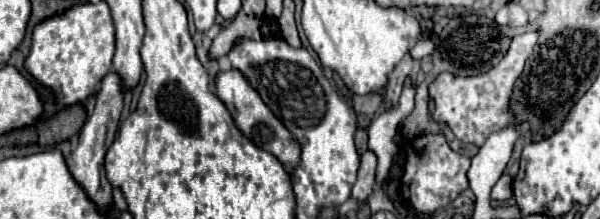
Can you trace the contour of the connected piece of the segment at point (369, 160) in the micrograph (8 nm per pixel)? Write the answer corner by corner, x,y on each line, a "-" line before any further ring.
372,152
362,154
360,168
358,168
358,180
352,188
352,198
356,202
368,202
368,196
372,194
376,184
376,158

